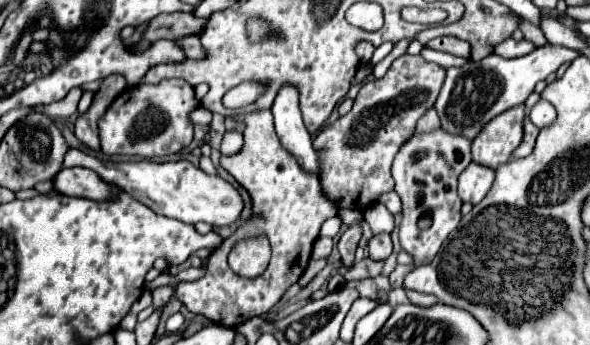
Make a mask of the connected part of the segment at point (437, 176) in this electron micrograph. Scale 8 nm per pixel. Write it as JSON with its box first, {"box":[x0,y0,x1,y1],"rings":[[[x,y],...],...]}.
{"box":[391,129,471,267],"rings":[[[443,129],[425,133],[425,135],[415,133],[397,153],[391,173],[395,179],[395,191],[399,193],[399,197],[403,201],[403,221],[401,221],[401,229],[399,229],[399,239],[401,239],[401,247],[415,257],[415,267],[429,263],[435,257],[435,251],[439,251],[441,243],[459,225],[461,199],[457,195],[457,181],[469,163],[471,163],[471,141],[463,139],[459,135],[451,135]]]}

